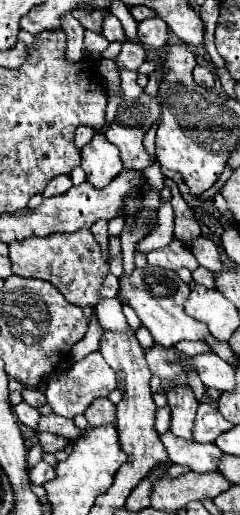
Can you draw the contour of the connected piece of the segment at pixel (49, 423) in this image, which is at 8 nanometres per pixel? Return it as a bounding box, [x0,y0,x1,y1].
[35,414,81,442]

